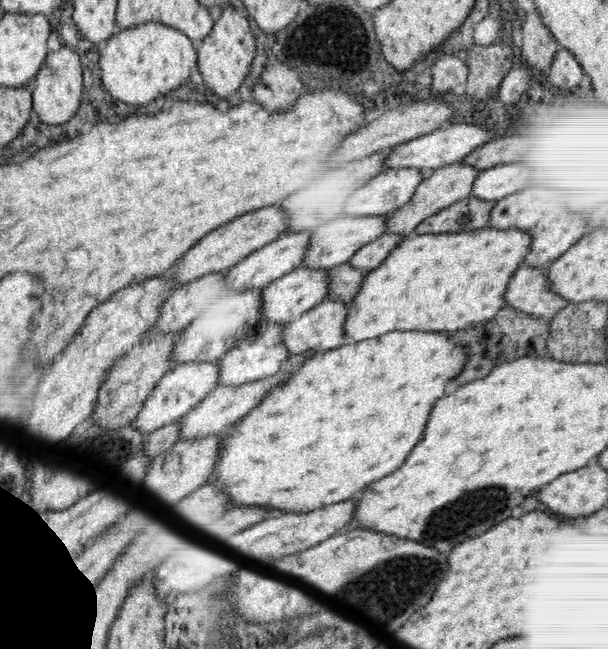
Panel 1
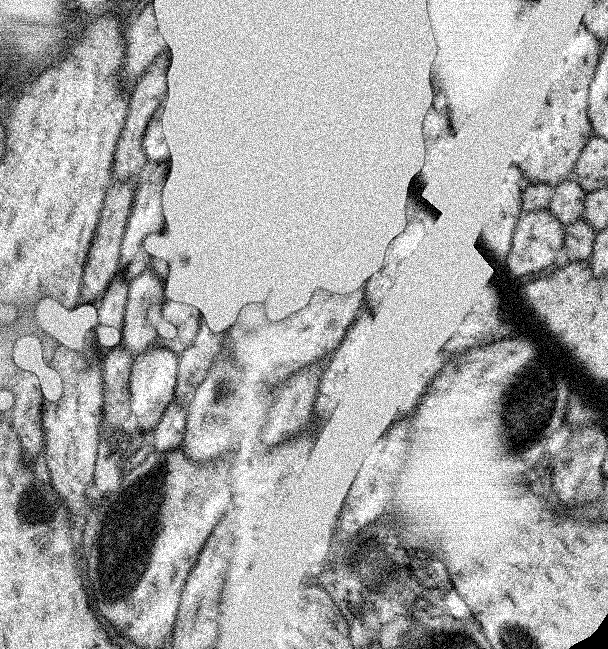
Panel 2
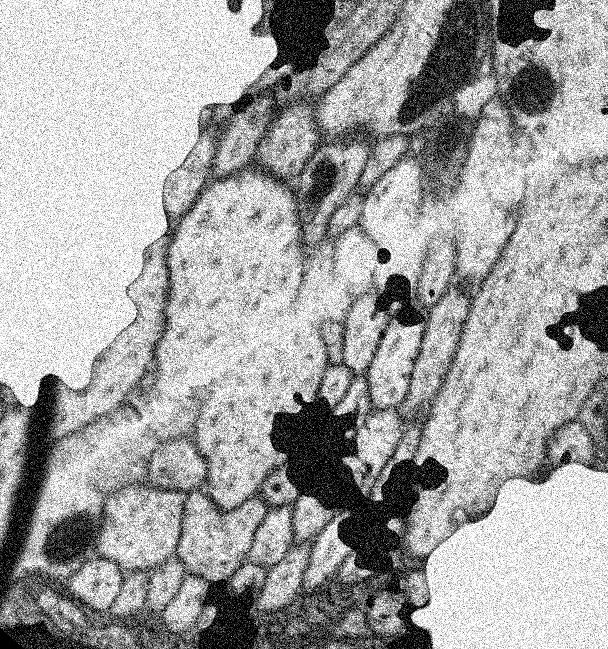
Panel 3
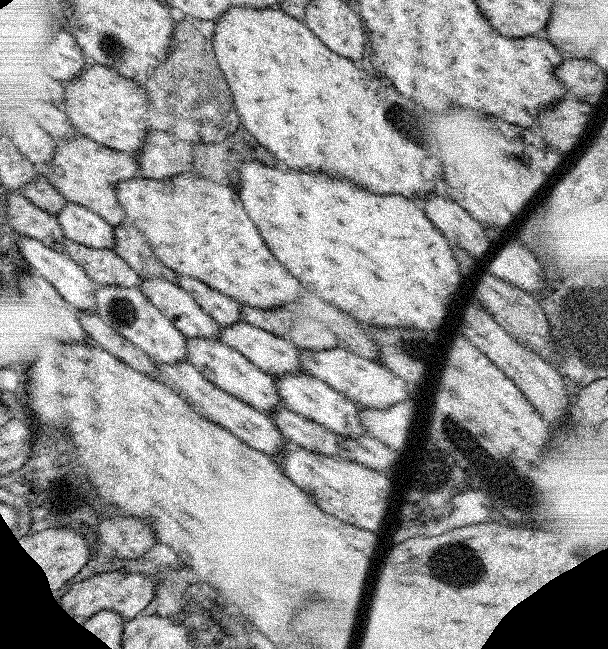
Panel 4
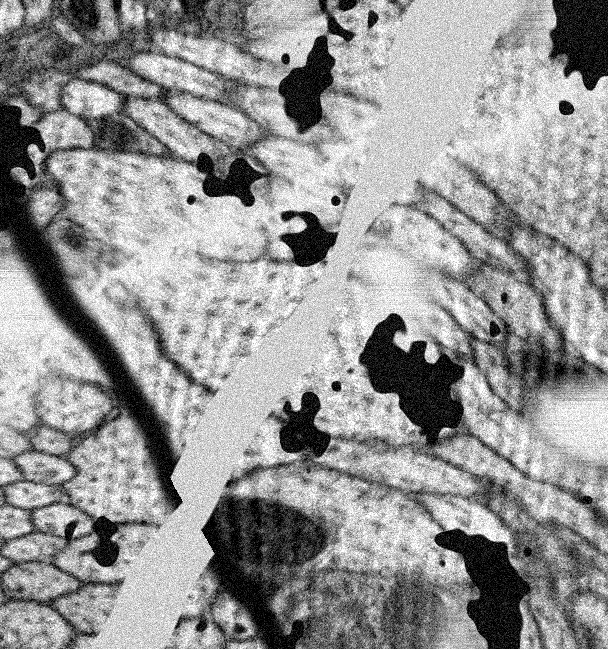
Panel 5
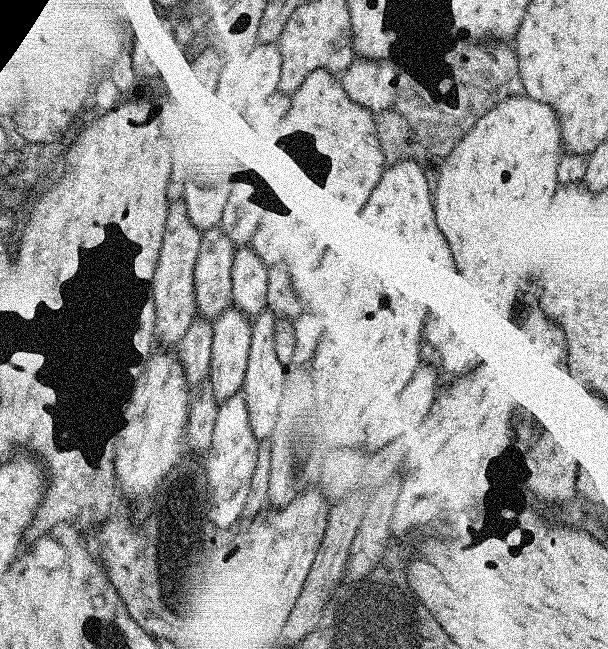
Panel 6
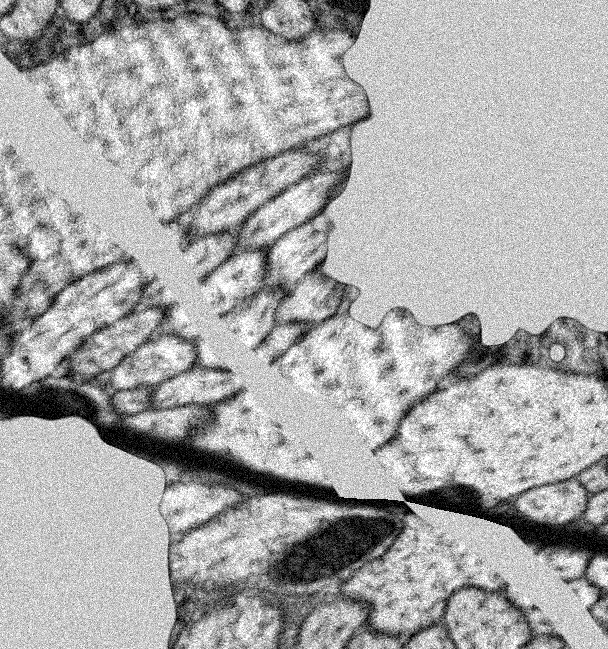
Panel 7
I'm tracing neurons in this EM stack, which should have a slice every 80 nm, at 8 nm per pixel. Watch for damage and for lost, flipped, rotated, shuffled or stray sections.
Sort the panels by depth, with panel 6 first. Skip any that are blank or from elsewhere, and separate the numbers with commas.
6, 4, 3, 2, 7, 1, 5

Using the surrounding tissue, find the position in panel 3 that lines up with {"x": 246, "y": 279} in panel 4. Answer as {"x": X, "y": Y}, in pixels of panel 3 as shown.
{"x": 294, "y": 377}

